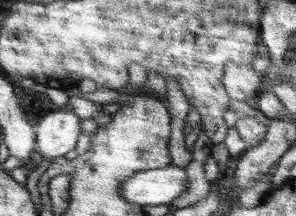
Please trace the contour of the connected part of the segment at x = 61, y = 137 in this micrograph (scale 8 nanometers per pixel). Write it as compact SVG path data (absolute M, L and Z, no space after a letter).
M72 110L52 111L35 125L35 150L44 158L62 160L64 154L76 148L81 134L81 120Z

